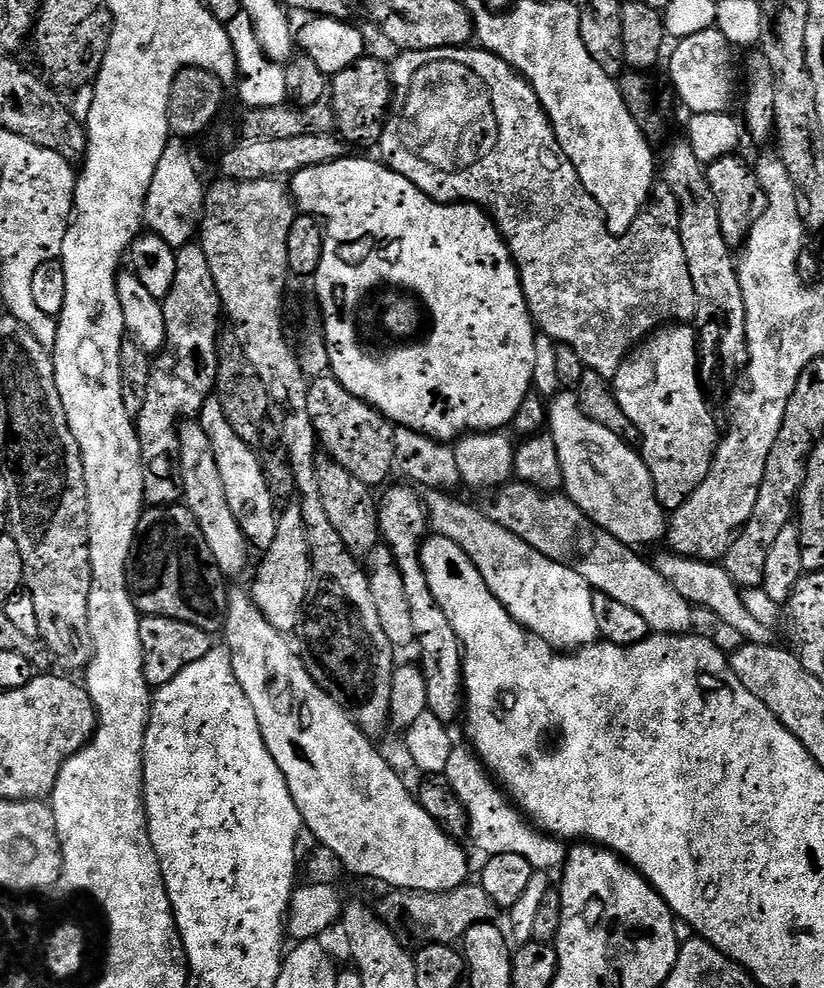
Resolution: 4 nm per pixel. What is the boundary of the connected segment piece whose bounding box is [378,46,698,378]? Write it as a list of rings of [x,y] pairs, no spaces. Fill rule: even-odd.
[[[479,46],[421,52],[401,51],[399,55],[390,64],[397,97],[408,93],[408,86],[412,84],[418,70],[422,70],[426,64],[432,64],[432,76],[436,76],[434,80],[440,84],[438,88],[448,86],[448,98],[434,98],[438,102],[438,108],[442,108],[444,112],[464,114],[456,122],[468,122],[480,116],[490,106],[504,124],[496,134],[492,156],[484,156],[478,166],[472,166],[472,170],[458,176],[458,180],[434,176],[434,184],[430,186],[430,176],[428,168],[424,168],[424,160],[414,160],[408,152],[404,152],[404,146],[398,144],[400,136],[394,130],[391,119],[385,124],[378,145],[379,159],[398,174],[402,174],[431,200],[436,200],[439,204],[475,204],[491,216],[512,251],[532,323],[543,335],[555,340],[557,344],[573,348],[578,358],[582,358],[585,369],[612,378],[622,366],[625,356],[649,334],[673,322],[692,322],[696,316],[698,301],[690,270],[686,266],[686,254],[682,250],[680,207],[674,193],[667,190],[657,191],[625,236],[612,235],[604,220],[604,213],[596,205],[595,198],[588,193],[586,186],[582,186],[570,158],[566,158],[536,91],[507,62],[493,52],[485,52]]]

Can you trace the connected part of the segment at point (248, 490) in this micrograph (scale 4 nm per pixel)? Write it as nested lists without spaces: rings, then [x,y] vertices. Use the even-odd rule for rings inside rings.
[[[214,394],[208,397],[202,410],[198,414],[198,423],[206,430],[210,442],[216,446],[216,461],[225,477],[240,476],[240,484],[236,480],[229,479],[224,486],[224,492],[228,495],[230,506],[237,510],[252,508],[248,512],[248,524],[246,520],[246,539],[253,549],[260,548],[261,553],[268,552],[274,542],[276,522],[278,519],[277,509],[272,509],[272,492],[264,481],[264,468],[260,460],[255,456],[253,449],[244,444],[234,434],[230,422],[226,422],[226,410],[222,410],[222,402]]]

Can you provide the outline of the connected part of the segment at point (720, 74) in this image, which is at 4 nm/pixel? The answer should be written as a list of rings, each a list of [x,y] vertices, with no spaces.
[[[715,28],[692,34],[679,41],[670,58],[670,76],[677,94],[688,112],[718,113],[727,111],[736,90],[736,72],[732,69],[732,45]]]

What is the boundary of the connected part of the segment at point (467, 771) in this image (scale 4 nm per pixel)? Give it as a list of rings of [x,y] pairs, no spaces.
[[[460,746],[453,747],[450,762],[446,766],[443,775],[446,777],[446,783],[454,790],[454,794],[458,794],[462,806],[466,806],[468,811],[468,836],[470,841],[472,840],[473,846],[478,851],[484,852],[485,857],[497,856],[498,854],[518,854],[520,857],[526,858],[526,862],[530,862],[530,866],[534,870],[551,873],[552,868],[556,868],[555,870],[563,869],[564,862],[568,859],[568,848],[557,837],[549,836],[529,823],[519,807],[510,802],[505,789],[493,779],[488,769],[478,759],[475,751],[468,749],[467,752],[466,749],[460,748]]]

